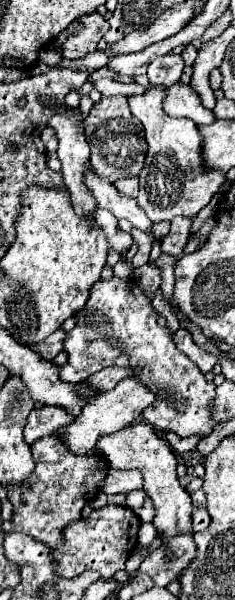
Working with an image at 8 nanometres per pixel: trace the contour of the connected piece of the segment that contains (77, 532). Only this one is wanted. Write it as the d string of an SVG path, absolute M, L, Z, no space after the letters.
M107 504L101 510L93 510L89 518L71 522L63 530L63 546L51 548L55 562L55 574L61 578L73 578L83 570L97 570L103 580L111 580L117 570L125 570L125 562L137 546L139 518L131 508Z

